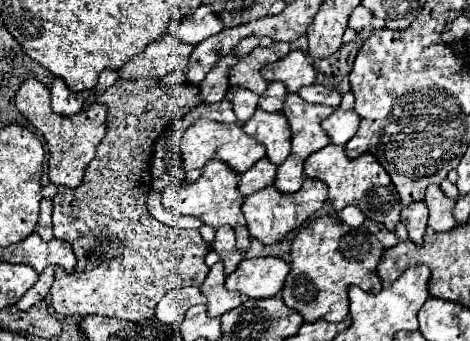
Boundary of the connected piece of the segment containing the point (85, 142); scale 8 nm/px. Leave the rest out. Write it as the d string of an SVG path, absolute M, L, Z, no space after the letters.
M28 79L22 83L22 87L16 91L16 107L18 111L42 133L42 137L46 139L48 151L50 151L50 167L48 167L48 177L50 183L54 185L62 185L62 187L78 187L82 183L82 177L86 173L86 167L90 165L90 161L96 157L96 147L100 145L100 141L106 137L108 133L108 109L100 103L92 103L88 109L72 115L72 117L64 117L64 115L56 115L50 107L50 89L46 85L42 85L36 79Z

